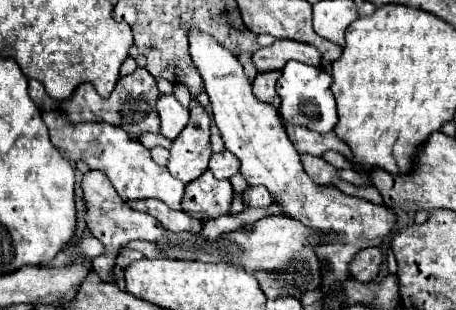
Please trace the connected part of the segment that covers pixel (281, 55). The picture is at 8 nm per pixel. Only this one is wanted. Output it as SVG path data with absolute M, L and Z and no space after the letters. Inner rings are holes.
M279 39L271 47L261 47L257 53L253 53L253 63L257 71L283 69L285 63L291 59L313 67L321 65L321 53L313 45L291 41L291 39Z

